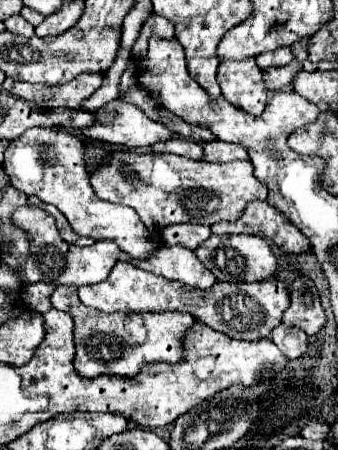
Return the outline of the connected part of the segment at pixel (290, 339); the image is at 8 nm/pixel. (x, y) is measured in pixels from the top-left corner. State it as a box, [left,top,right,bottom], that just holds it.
[271,323,309,359]

